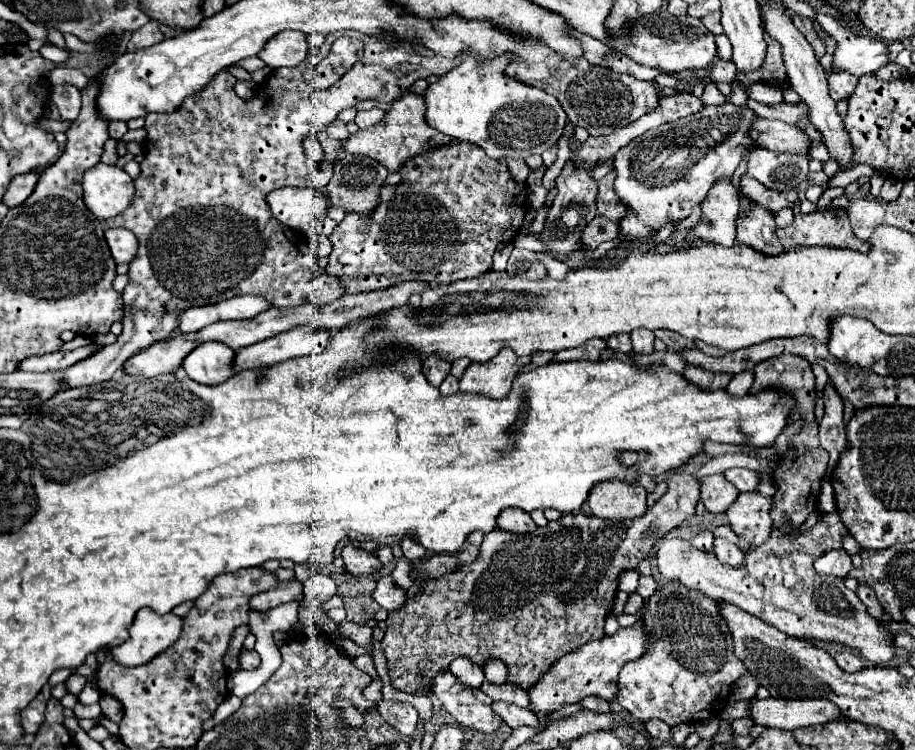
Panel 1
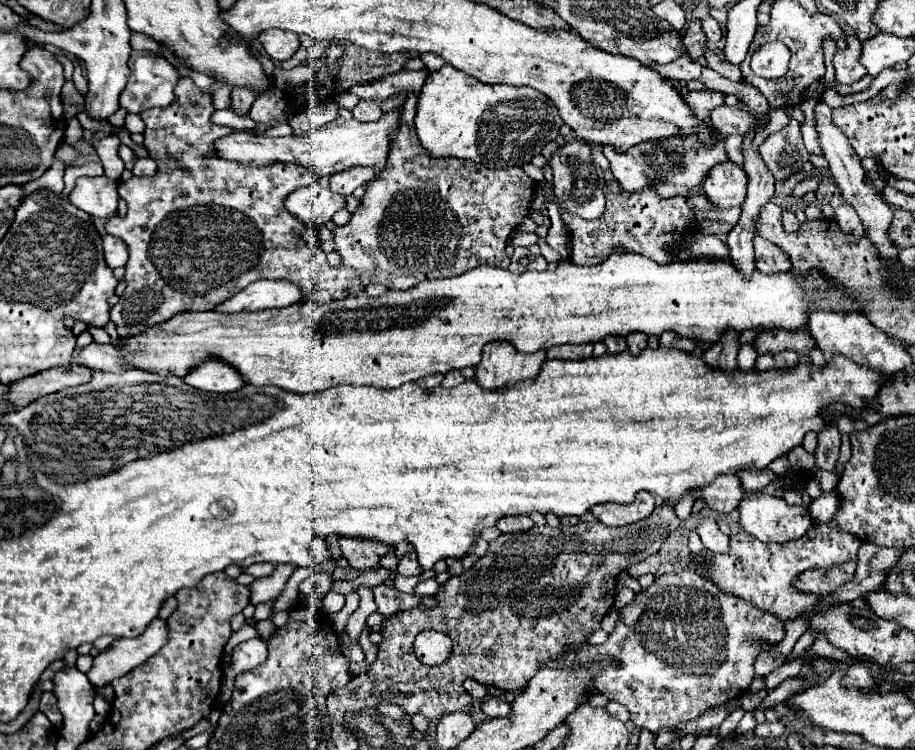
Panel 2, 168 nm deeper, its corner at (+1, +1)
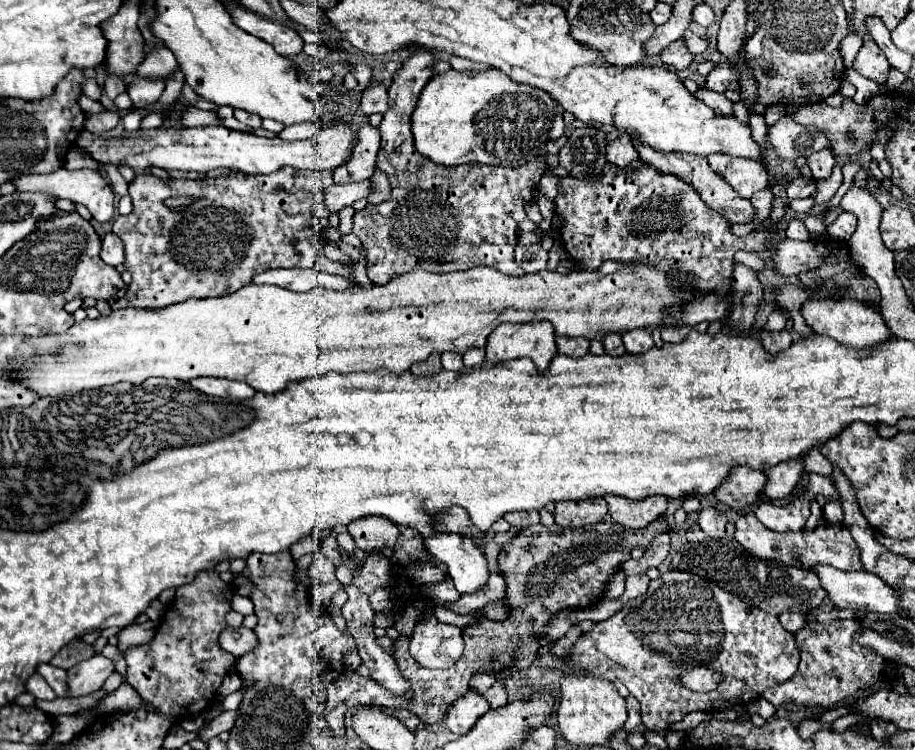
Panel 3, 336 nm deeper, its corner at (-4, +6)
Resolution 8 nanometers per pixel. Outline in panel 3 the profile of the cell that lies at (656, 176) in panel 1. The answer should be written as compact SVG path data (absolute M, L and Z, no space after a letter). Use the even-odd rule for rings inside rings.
M620 134L616 140L606 144L606 158L618 168L628 168L634 160L640 160L638 150L630 142L630 138L626 138L626 134Z

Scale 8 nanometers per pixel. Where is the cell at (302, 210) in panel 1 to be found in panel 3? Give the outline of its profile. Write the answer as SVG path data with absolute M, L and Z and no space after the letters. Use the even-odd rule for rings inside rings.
M358 182L358 184L332 184L326 190L322 190L326 208L330 212L340 212L344 206L354 204L358 198L366 198L370 192L370 182Z

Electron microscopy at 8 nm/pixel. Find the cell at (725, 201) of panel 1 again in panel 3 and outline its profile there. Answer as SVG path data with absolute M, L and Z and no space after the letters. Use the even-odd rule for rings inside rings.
M710 154L708 162L710 168L722 176L742 198L752 198L756 192L768 186L768 170L758 160Z

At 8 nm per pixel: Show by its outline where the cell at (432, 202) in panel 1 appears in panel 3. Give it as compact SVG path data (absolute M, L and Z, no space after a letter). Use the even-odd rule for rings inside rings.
M414 54L394 74L388 90L390 108L378 126L382 142L376 168L388 176L392 192L388 200L358 210L352 228L366 250L368 278L374 284L386 284L390 278L416 268L454 272L474 266L490 266L510 276L522 276L524 270L514 260L518 234L512 212L524 208L536 196L546 162L538 156L520 168L486 164L438 166L418 154L412 140L412 112L422 88L432 78L432 64L432 54Z

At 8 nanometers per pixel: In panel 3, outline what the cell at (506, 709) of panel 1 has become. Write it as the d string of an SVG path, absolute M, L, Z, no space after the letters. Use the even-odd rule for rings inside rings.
M498 680L498 682L496 682L496 684L494 684L486 694L484 694L484 698L490 702L492 708L502 708L502 706L506 706L506 702L508 702L506 698L508 698L508 696L506 696L504 682Z

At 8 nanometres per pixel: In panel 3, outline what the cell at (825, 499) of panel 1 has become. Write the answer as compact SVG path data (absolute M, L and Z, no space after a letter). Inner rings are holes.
M830 500L830 502L826 502L826 506L822 508L822 512L824 512L824 518L826 518L828 522L834 522L834 524L842 522L844 512L842 512L842 502L840 502L840 500Z

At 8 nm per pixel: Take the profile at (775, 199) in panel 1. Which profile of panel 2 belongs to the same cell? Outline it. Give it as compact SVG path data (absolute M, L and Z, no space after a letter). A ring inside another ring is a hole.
M821 175L811 177L811 179L805 179L805 181L801 181L801 183L797 183L797 185L795 185L793 195L795 195L795 198L802 198L803 195L805 195L805 193L809 193L809 191L817 191L819 183L821 183Z

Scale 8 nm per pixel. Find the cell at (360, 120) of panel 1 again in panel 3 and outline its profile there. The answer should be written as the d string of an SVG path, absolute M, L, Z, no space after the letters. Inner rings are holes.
M374 84L370 88L366 88L362 92L362 100L360 100L360 108L366 116L374 114L374 112L386 112L388 110L388 90L384 84Z

